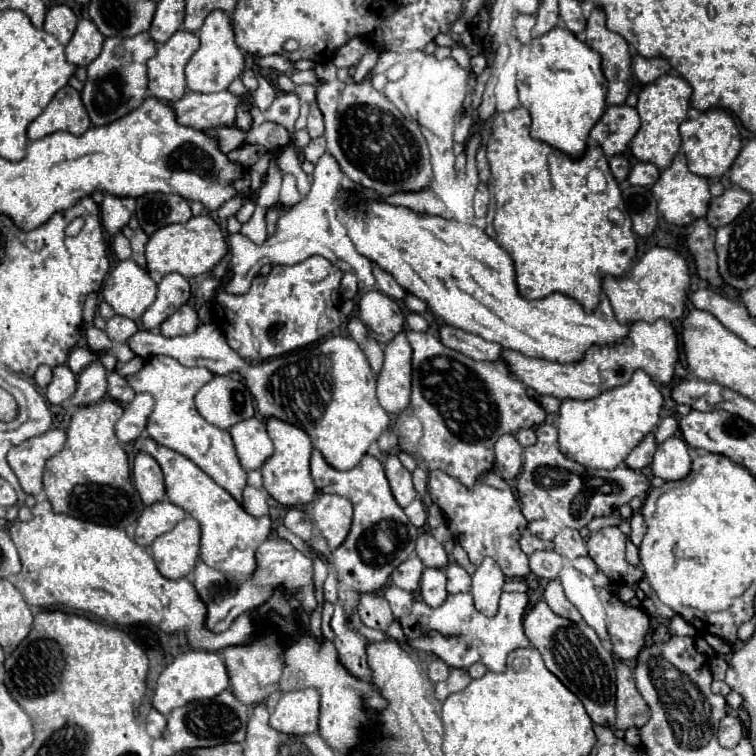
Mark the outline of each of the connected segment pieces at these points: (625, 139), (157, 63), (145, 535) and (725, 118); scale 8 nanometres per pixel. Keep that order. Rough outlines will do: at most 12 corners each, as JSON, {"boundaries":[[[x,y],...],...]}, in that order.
{"boundaries":[[[608,106],[592,128],[604,154],[622,154],[638,128],[636,108]],[[178,30],[148,60],[148,90],[166,102],[184,96],[184,66],[198,36]],[[170,500],[146,506],[134,540],[150,546],[186,512]],[[712,108],[680,126],[690,172],[724,176],[740,132]]]}

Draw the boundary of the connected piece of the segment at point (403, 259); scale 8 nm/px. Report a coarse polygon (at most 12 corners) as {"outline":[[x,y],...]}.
{"outline":[[348,206],[362,256],[448,326],[560,364],[628,342],[606,296],[524,300],[476,226]]}

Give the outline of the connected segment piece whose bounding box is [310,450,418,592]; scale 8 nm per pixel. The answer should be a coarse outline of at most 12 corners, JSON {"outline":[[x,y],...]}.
{"outline":[[318,450],[318,492],[354,504],[332,552],[342,590],[376,592],[416,548],[380,460],[340,472]]}

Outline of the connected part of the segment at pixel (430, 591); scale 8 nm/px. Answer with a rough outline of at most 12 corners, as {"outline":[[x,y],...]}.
{"outline":[[426,568],[420,596],[438,606],[446,600],[446,574],[442,568]]}

